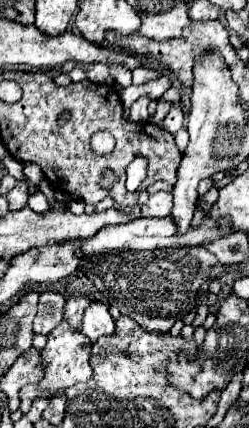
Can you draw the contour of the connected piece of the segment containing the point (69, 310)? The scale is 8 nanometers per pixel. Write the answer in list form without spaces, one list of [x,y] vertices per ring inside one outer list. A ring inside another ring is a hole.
[[[85,294],[67,298],[65,310],[63,310],[63,318],[69,322],[69,328],[79,330],[79,320],[83,318],[83,312],[85,312],[85,308],[87,308],[89,302],[91,302],[91,300],[89,300]]]

